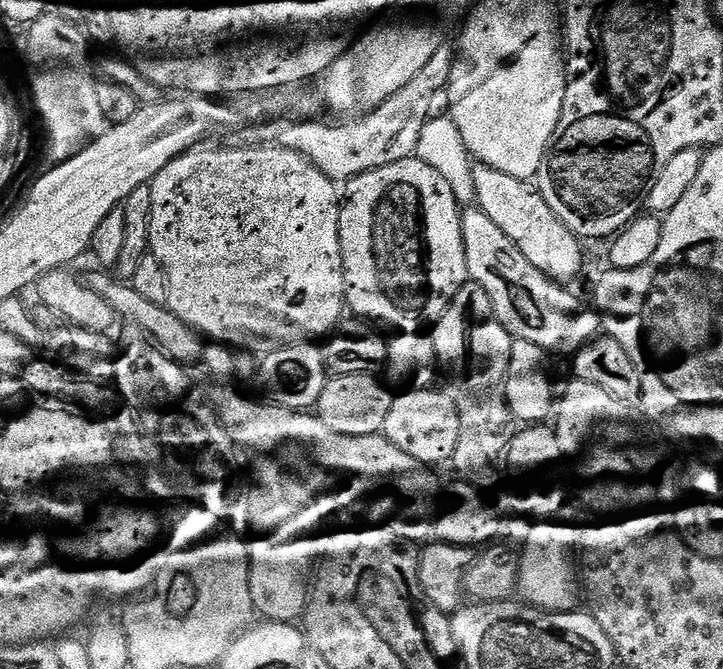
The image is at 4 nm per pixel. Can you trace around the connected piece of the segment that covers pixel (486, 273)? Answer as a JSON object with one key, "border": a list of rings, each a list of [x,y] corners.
{"border":[[[472,206],[461,215],[462,238],[466,246],[466,262],[468,263],[468,275],[475,283],[490,294],[492,303],[492,313],[496,316],[496,321],[511,332],[513,337],[526,342],[534,342],[534,346],[542,346],[545,352],[555,354],[555,352],[568,352],[574,354],[582,346],[586,346],[591,340],[596,339],[602,332],[602,317],[595,307],[583,304],[572,292],[567,292],[563,283],[551,280],[538,266],[526,259],[526,254],[506,238],[506,234],[485,212],[480,211],[479,207]]]}

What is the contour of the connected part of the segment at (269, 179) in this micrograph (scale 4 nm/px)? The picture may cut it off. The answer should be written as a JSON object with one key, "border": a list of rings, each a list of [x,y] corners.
{"border":[[[277,144],[255,148],[208,148],[197,146],[184,152],[168,163],[150,185],[152,205],[150,206],[150,254],[162,262],[166,278],[170,282],[170,298],[167,308],[186,326],[212,342],[233,346],[252,346],[255,340],[269,340],[272,346],[287,346],[304,341],[319,341],[319,336],[327,337],[337,327],[340,315],[346,312],[344,299],[344,267],[342,266],[342,246],[340,245],[340,206],[342,192],[337,181],[331,180],[310,158],[294,150],[286,150]]]}

